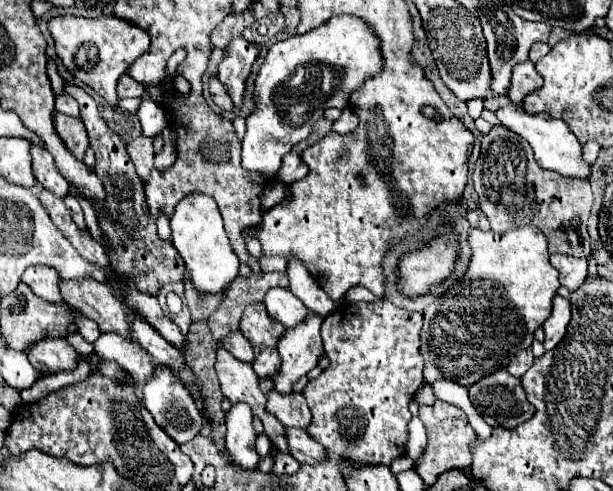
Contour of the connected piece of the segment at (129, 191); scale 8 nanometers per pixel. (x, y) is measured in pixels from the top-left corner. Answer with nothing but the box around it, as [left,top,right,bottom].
[63,82,187,296]

